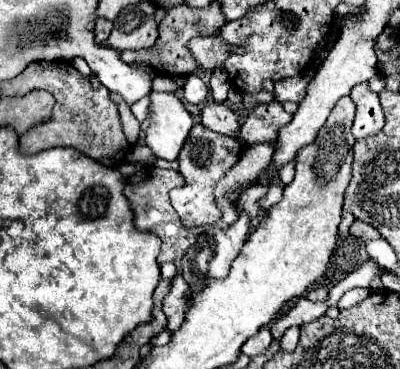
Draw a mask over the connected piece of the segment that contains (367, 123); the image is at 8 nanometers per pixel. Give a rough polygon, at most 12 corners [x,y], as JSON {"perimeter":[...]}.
{"perimeter":[[364,82],[350,96],[356,104],[356,140],[378,134],[384,114],[378,94]]}

